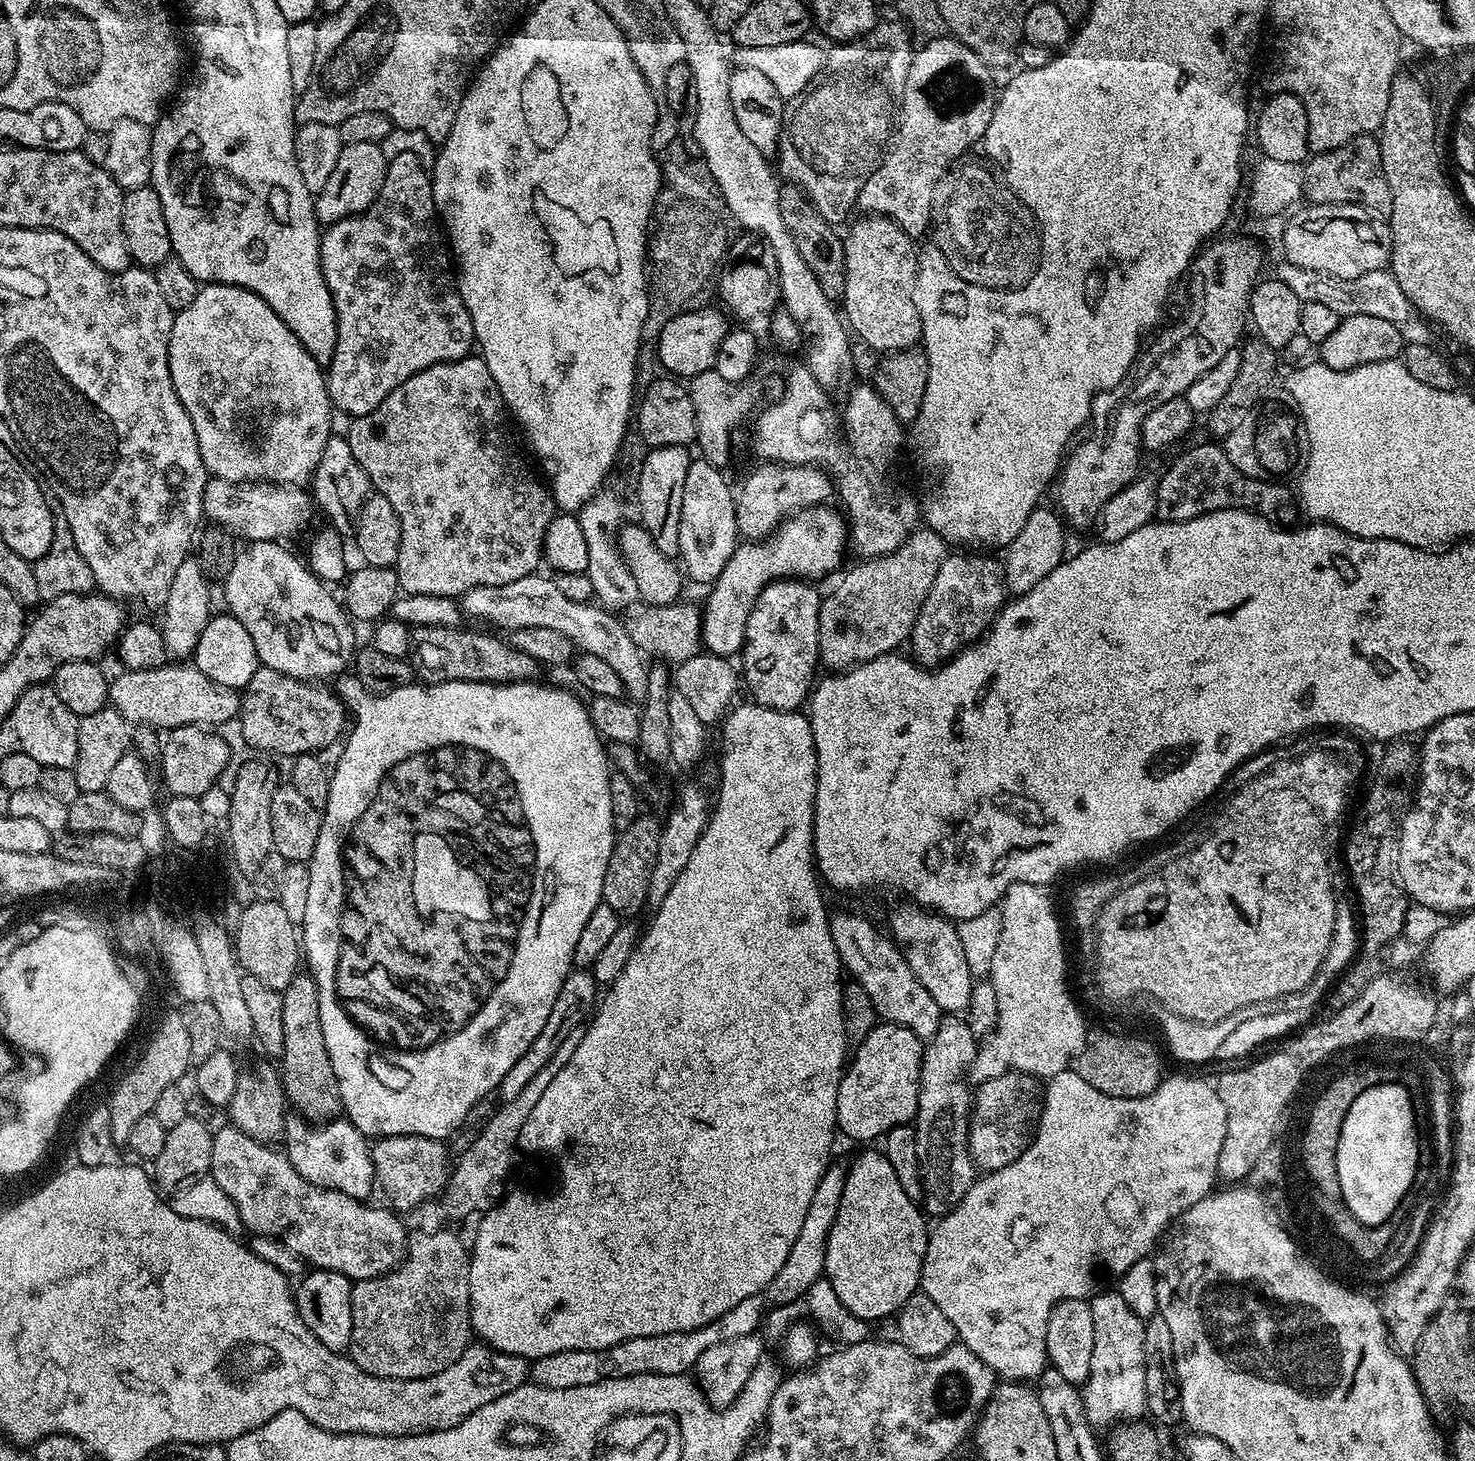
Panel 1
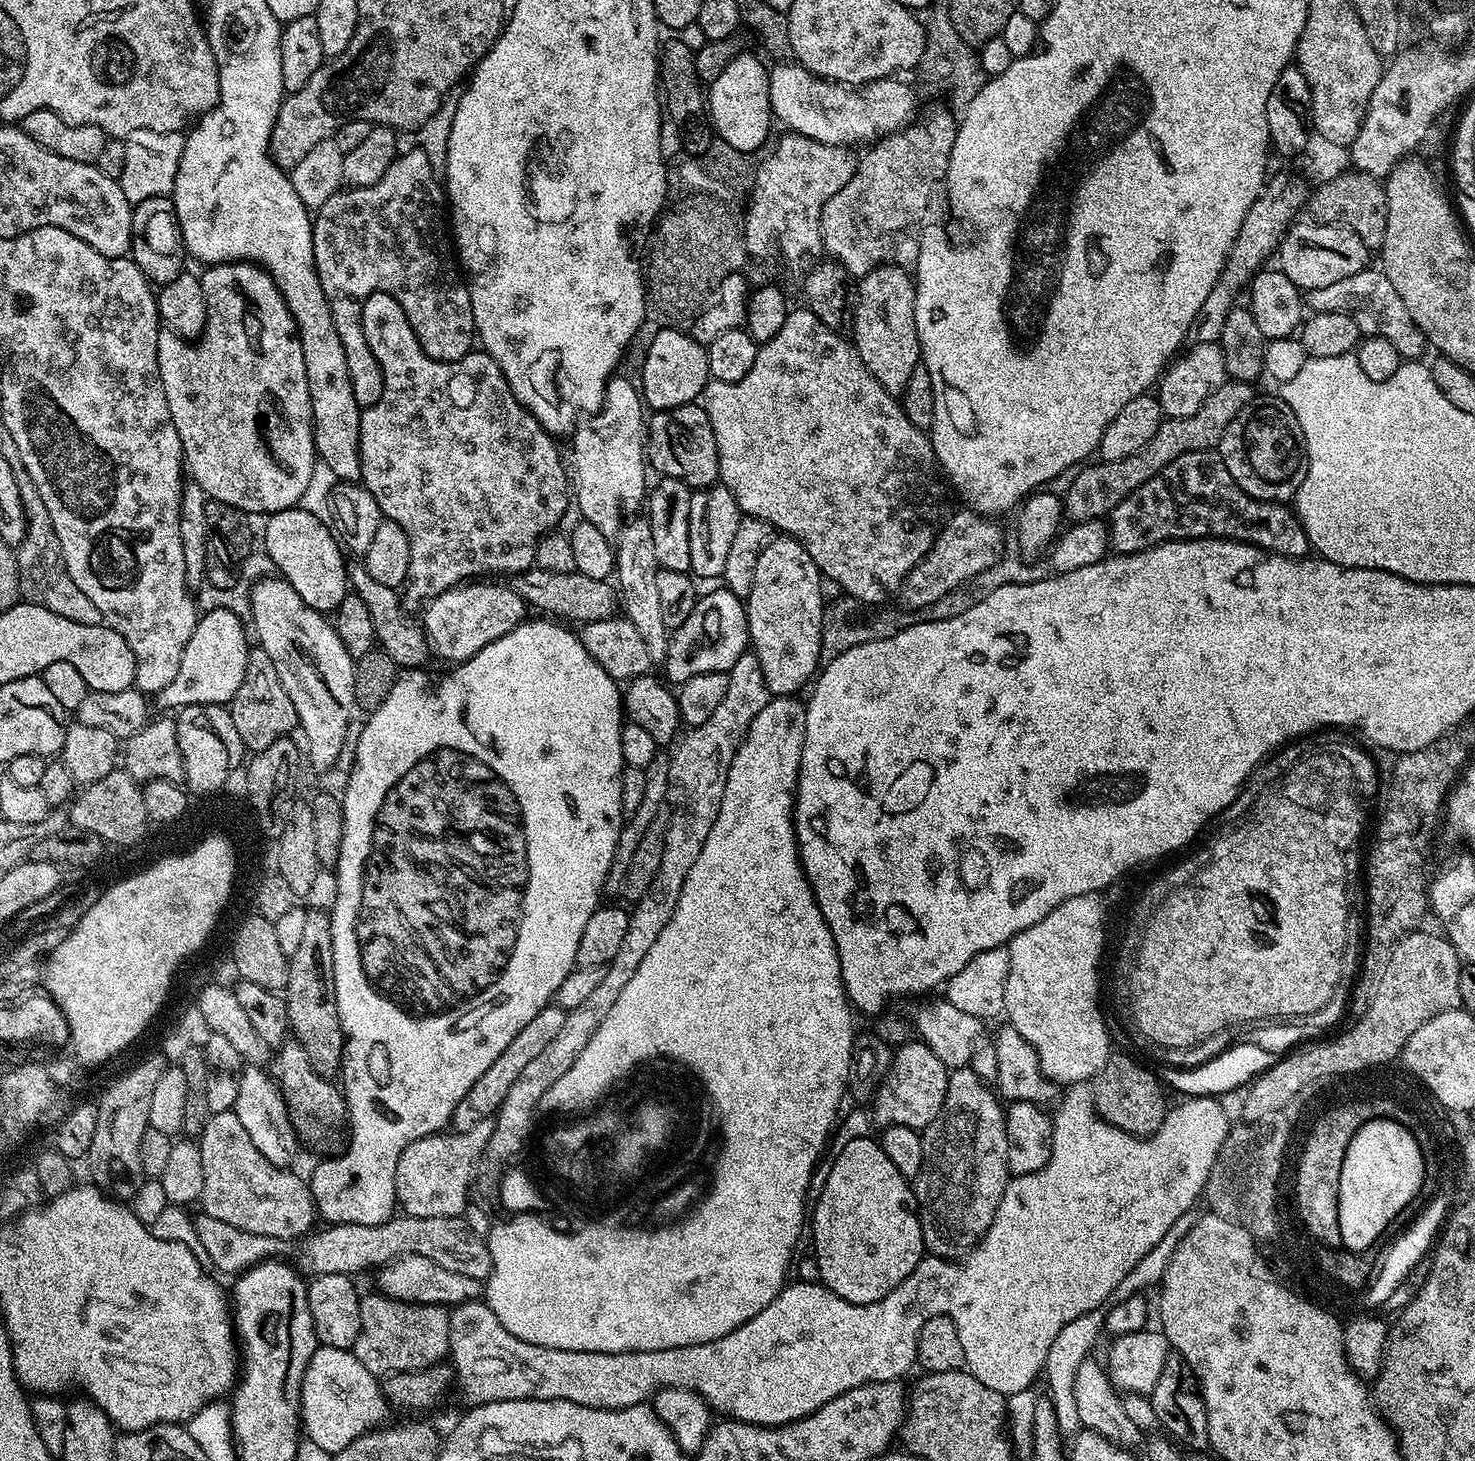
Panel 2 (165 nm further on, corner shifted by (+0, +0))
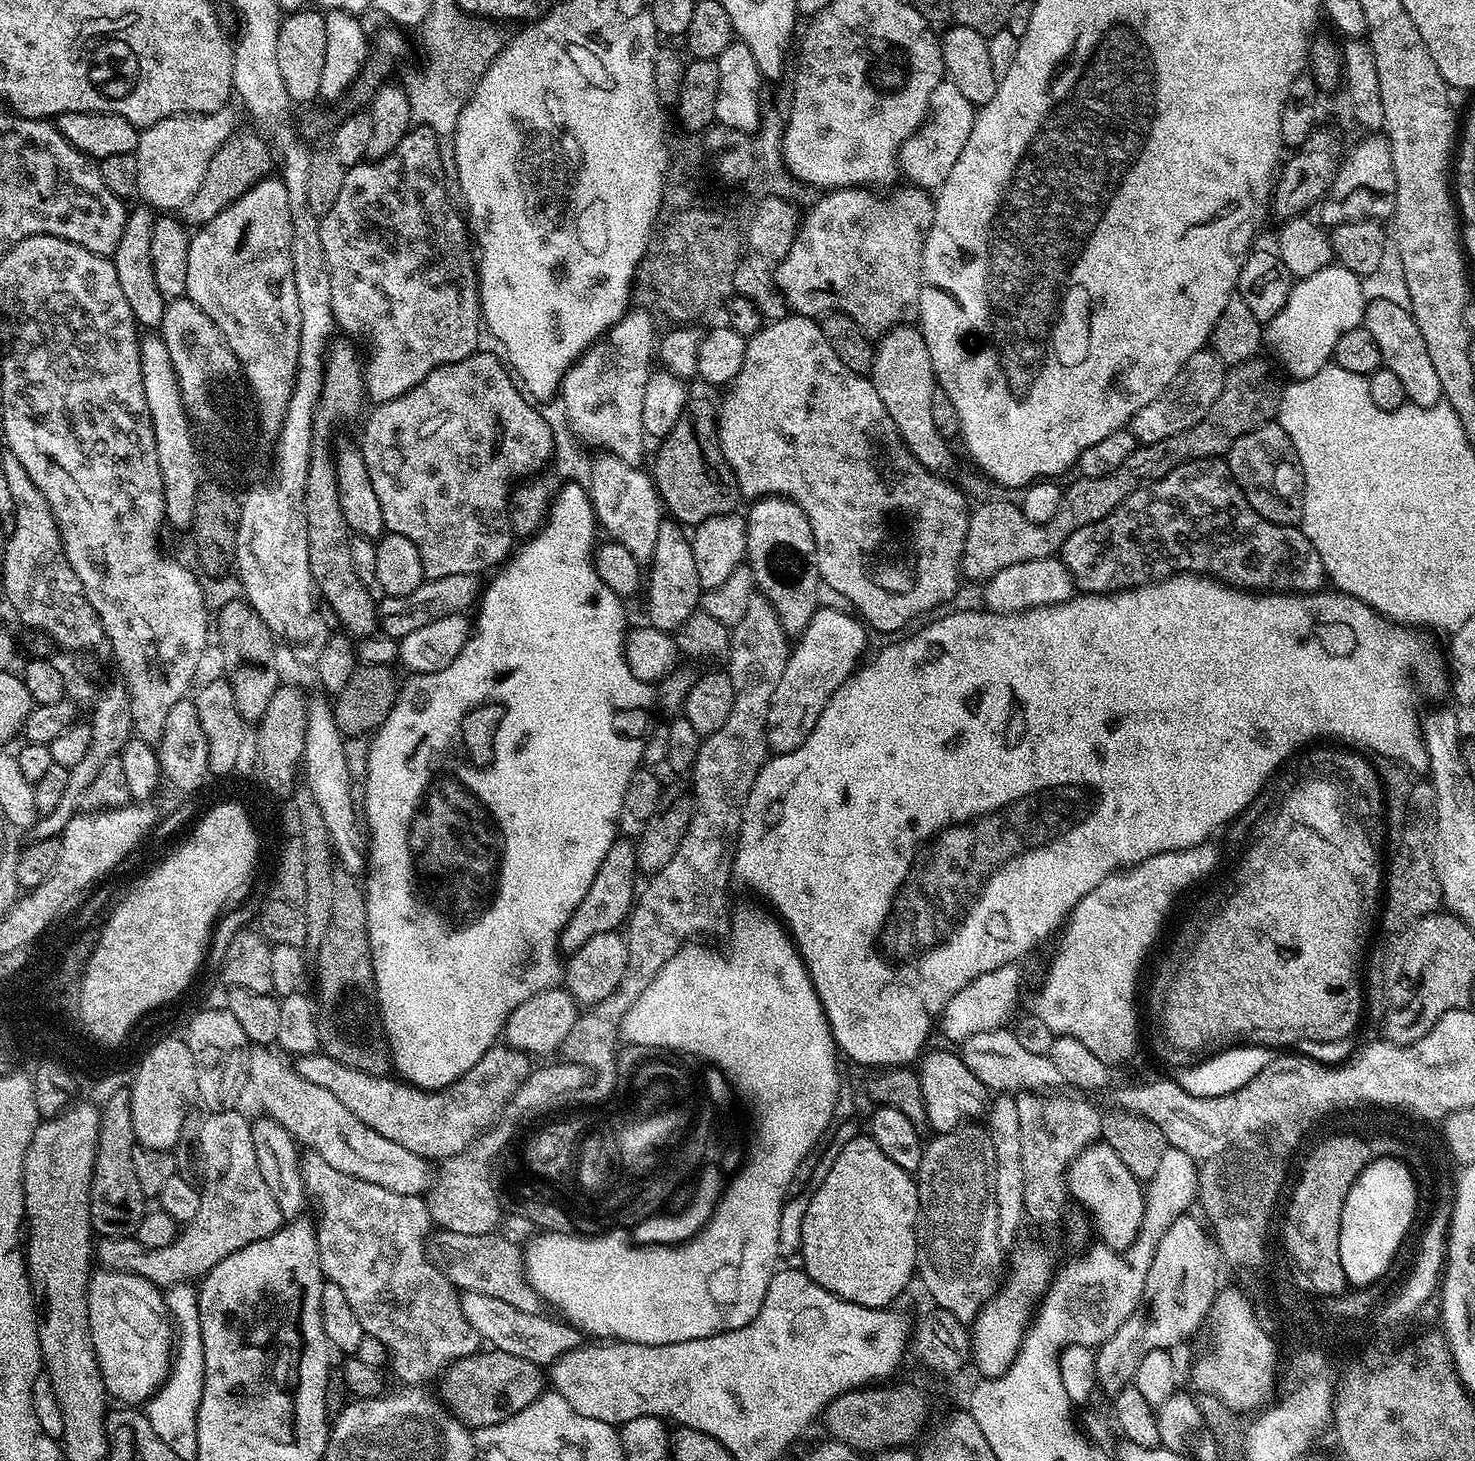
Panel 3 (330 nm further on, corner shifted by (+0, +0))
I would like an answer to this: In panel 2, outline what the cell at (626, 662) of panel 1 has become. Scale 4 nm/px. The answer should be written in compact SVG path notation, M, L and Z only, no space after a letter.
M465 582L427 601L422 627L431 651L451 662L471 660L478 650L510 634L526 619L525 600L511 586L502 588L492 582Z

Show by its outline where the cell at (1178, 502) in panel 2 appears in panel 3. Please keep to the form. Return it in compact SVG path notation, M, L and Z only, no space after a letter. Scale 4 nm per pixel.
M1186 462L1170 470L1166 478L1158 478L1153 484L1127 496L1115 510L1106 514L1106 518L1090 526L1082 526L1082 530L1074 530L1058 553L1072 576L1073 585L1081 593L1102 596L1153 584L1156 580L1165 580L1167 576L1195 574L1257 593L1307 594L1321 591L1326 584L1322 558L1318 558L1318 550L1314 550L1304 529L1291 524L1275 524L1262 518L1262 514L1246 502L1227 463L1217 464L1220 464L1217 468L1211 468L1213 465L1208 462Z

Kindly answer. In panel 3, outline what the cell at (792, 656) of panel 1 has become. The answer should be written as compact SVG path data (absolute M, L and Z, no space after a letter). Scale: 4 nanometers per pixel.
M766 496L751 501L752 509L746 512L748 521L748 550L747 563L750 565L755 587L759 595L764 596L774 606L778 614L778 622L789 637L799 637L810 618L816 613L818 601L816 591L822 588L820 575L814 567L816 562L816 547L814 546L814 530L810 530L810 522L806 514L793 500L785 496Z

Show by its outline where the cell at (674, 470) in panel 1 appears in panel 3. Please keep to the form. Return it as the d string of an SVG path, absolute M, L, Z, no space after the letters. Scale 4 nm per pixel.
M671 518L661 519L658 526L654 554L646 572L646 592L647 588L647 623L669 634L675 633L688 617L697 611L698 605L701 603L702 589L698 582L698 569L694 566L692 541L689 533Z

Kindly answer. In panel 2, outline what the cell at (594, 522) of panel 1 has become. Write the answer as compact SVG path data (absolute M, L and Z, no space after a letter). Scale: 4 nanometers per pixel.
M613 375L608 381L603 406L570 436L570 488L574 493L574 508L609 538L620 535L620 525L628 514L624 512L639 504L641 507L646 500L646 405L639 387L620 375Z

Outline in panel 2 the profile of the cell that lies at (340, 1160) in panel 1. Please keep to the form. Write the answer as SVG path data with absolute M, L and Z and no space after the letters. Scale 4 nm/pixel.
M288 1038L280 1045L276 1056L276 1072L280 1093L288 1104L288 1113L292 1125L296 1127L296 1135L301 1141L320 1140L324 1136L324 1124L336 1124L345 1119L344 1093L326 1076L320 1076L310 1066L310 1058L306 1058L306 1050L294 1038Z

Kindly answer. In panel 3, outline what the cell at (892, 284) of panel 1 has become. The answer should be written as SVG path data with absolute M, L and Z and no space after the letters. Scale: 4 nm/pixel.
M907 323L891 328L875 341L874 349L870 379L874 390L878 390L878 398L882 398L882 406L886 406L886 414L894 418L898 434L926 470L947 473L952 464L952 452L948 449L949 441L938 434L938 426L934 426L930 398L938 390L936 371L919 327Z

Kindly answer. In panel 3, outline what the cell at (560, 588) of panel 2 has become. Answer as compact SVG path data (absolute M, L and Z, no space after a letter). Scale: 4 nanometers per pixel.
M446 574L446 578L425 580L411 594L381 597L377 605L379 627L393 640L399 640L429 622L438 622L438 618L467 613L467 608L479 601L482 591L480 580L476 574Z

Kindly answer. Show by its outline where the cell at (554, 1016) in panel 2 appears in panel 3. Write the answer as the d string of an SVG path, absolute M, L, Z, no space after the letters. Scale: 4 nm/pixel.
M497 1042L462 1074L462 1078L439 1090L421 1090L396 1078L387 1080L389 1077L384 1074L363 1072L361 1068L346 1066L323 1050L297 1055L294 1067L306 1082L330 1090L354 1118L366 1122L370 1130L378 1130L382 1138L406 1146L406 1150L429 1162L443 1162L466 1150L491 1127L534 1064L528 1053Z

